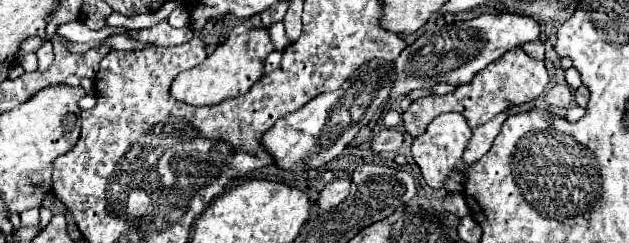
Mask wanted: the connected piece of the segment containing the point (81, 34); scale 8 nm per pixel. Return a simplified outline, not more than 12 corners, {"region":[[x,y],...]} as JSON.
{"region":[[79,19],[57,27],[57,35],[83,43],[119,33],[119,27],[89,31]]}

